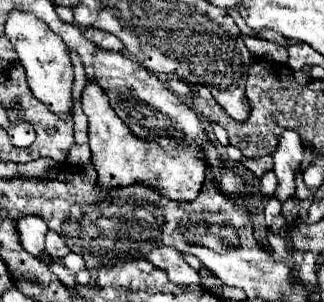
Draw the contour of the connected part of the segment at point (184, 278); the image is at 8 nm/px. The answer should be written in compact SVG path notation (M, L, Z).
M171 247L153 249L147 255L147 261L155 263L159 269L167 271L169 279L175 285L201 285L199 273L183 259L183 255L177 249L171 249Z

